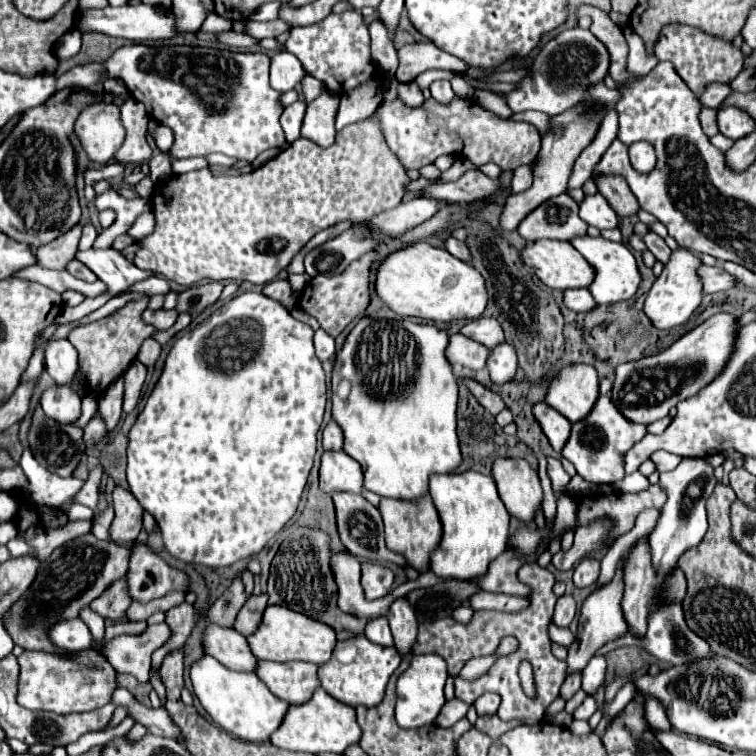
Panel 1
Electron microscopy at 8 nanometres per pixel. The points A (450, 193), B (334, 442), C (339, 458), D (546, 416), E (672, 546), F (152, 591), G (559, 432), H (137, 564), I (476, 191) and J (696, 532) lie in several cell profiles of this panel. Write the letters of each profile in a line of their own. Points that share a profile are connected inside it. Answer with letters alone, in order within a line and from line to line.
A I
B
C
D G
E J
F H

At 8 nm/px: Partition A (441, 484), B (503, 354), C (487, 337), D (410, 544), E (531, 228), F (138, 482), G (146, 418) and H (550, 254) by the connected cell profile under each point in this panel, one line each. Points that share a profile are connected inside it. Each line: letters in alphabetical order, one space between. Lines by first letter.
A
B
C
D
E
F G
H

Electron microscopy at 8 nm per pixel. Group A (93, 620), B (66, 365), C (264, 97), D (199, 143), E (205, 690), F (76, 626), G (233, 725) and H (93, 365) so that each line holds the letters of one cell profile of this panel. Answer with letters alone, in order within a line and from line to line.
A
B
C D
E G
F
H

